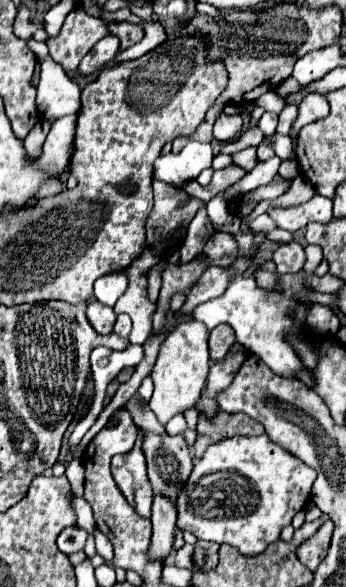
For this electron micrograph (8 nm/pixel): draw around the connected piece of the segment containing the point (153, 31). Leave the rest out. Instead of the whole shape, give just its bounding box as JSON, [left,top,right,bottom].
[115,21,167,63]

